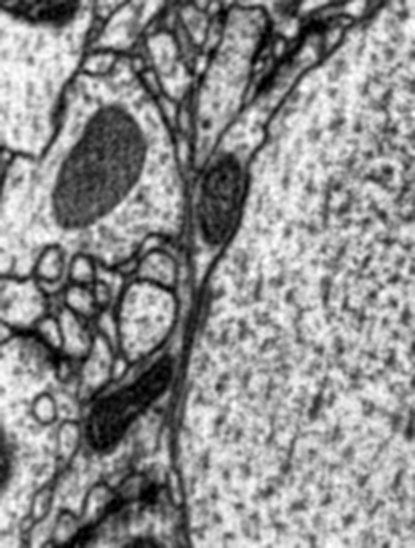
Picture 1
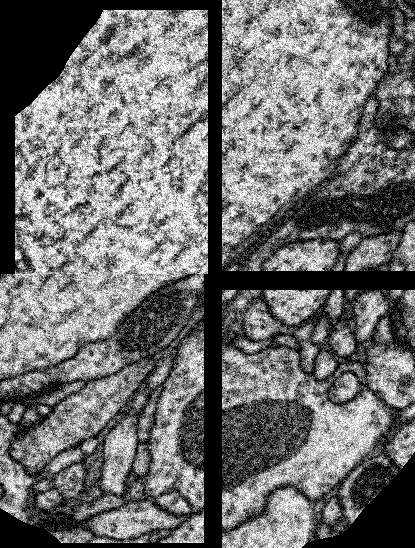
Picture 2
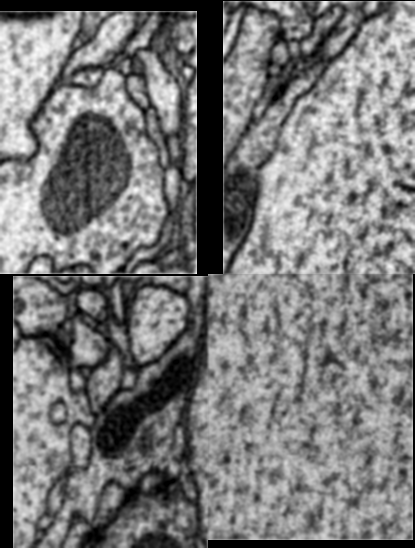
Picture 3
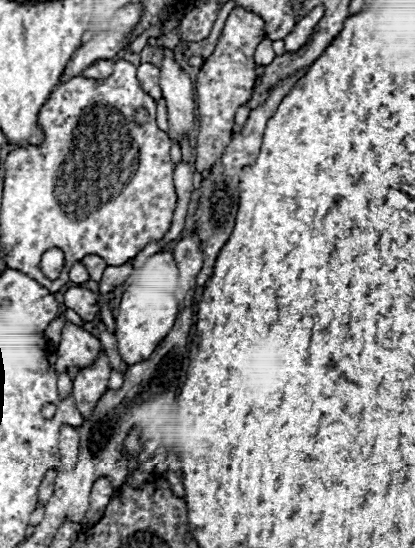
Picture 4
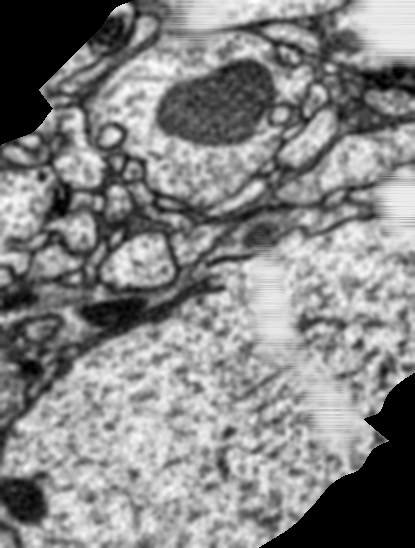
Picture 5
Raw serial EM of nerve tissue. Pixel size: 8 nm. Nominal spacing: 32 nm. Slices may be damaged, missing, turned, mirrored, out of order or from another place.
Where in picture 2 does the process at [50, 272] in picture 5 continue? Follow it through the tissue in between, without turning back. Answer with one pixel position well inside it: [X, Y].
[371, 252]

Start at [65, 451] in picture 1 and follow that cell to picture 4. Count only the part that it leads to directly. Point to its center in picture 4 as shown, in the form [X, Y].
[69, 447]

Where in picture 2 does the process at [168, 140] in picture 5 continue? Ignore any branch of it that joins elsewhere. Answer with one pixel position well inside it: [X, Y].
[250, 422]

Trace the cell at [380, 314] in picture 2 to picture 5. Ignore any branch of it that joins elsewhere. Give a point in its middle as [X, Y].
[79, 233]

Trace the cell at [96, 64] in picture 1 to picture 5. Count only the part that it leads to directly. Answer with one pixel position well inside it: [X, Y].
[290, 56]

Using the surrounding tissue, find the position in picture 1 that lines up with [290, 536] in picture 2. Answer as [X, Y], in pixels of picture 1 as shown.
[11, 111]

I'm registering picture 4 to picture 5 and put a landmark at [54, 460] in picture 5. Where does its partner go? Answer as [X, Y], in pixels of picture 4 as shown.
[245, 512]

